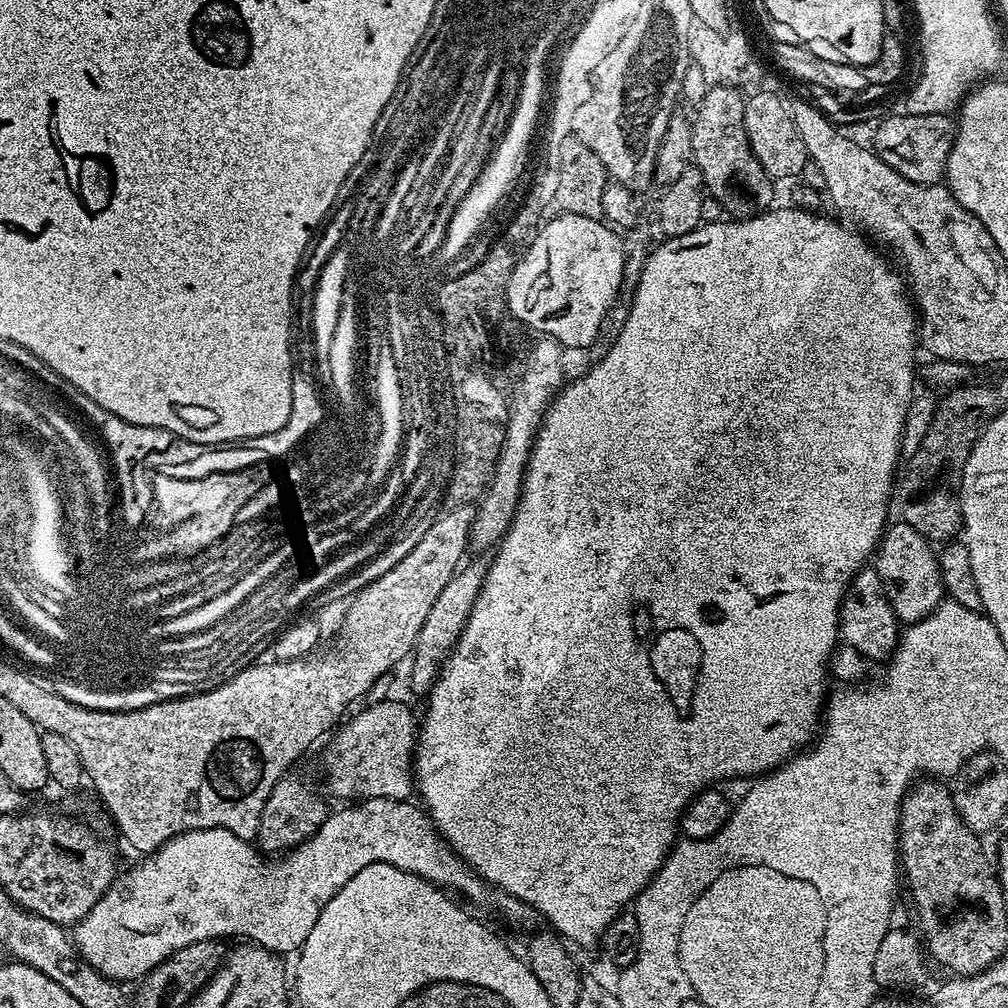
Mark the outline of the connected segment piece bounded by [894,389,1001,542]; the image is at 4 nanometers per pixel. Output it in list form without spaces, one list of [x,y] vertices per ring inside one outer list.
[[[965,389],[965,392],[957,392],[948,400],[948,404],[940,409],[936,424],[931,430],[926,430],[919,437],[920,445],[912,452],[908,465],[903,465],[898,479],[894,484],[894,508],[900,511],[899,519],[903,523],[914,526],[918,534],[922,534],[930,542],[948,542],[952,536],[961,531],[962,521],[960,518],[960,479],[964,473],[966,458],[970,458],[970,450],[976,439],[980,437],[979,426],[984,423],[987,416],[995,412],[998,400],[1001,396],[987,389]]]

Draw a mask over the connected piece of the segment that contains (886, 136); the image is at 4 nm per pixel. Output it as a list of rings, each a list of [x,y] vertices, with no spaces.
[[[939,112],[925,116],[888,116],[875,125],[874,151],[886,166],[898,170],[910,182],[939,184],[948,170],[948,155],[952,149],[952,138],[956,125],[951,115]]]

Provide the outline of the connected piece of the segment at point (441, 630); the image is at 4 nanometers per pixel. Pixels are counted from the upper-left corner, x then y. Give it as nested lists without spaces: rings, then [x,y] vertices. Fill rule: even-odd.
[[[484,558],[470,560],[457,571],[456,575],[450,578],[450,582],[446,582],[446,586],[442,590],[442,594],[438,594],[434,606],[430,606],[430,614],[426,614],[426,622],[422,626],[420,637],[416,640],[414,649],[416,661],[412,664],[412,676],[410,674],[412,692],[413,690],[421,692],[421,694],[431,692],[444,661],[452,653],[452,649],[456,647],[456,640],[462,634],[462,630],[470,618],[472,607],[482,590],[489,566],[489,561]]]

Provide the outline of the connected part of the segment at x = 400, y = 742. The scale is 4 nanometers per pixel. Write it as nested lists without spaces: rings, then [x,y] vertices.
[[[386,699],[378,703],[365,705],[358,714],[354,715],[350,720],[345,719],[343,723],[335,729],[336,737],[329,742],[324,748],[324,780],[328,783],[328,788],[336,796],[341,796],[341,801],[352,802],[355,800],[363,800],[372,797],[391,798],[393,800],[407,801],[414,792],[414,774],[412,771],[412,763],[414,760],[415,746],[418,739],[418,724],[414,722],[414,716],[409,708],[401,699]]]

